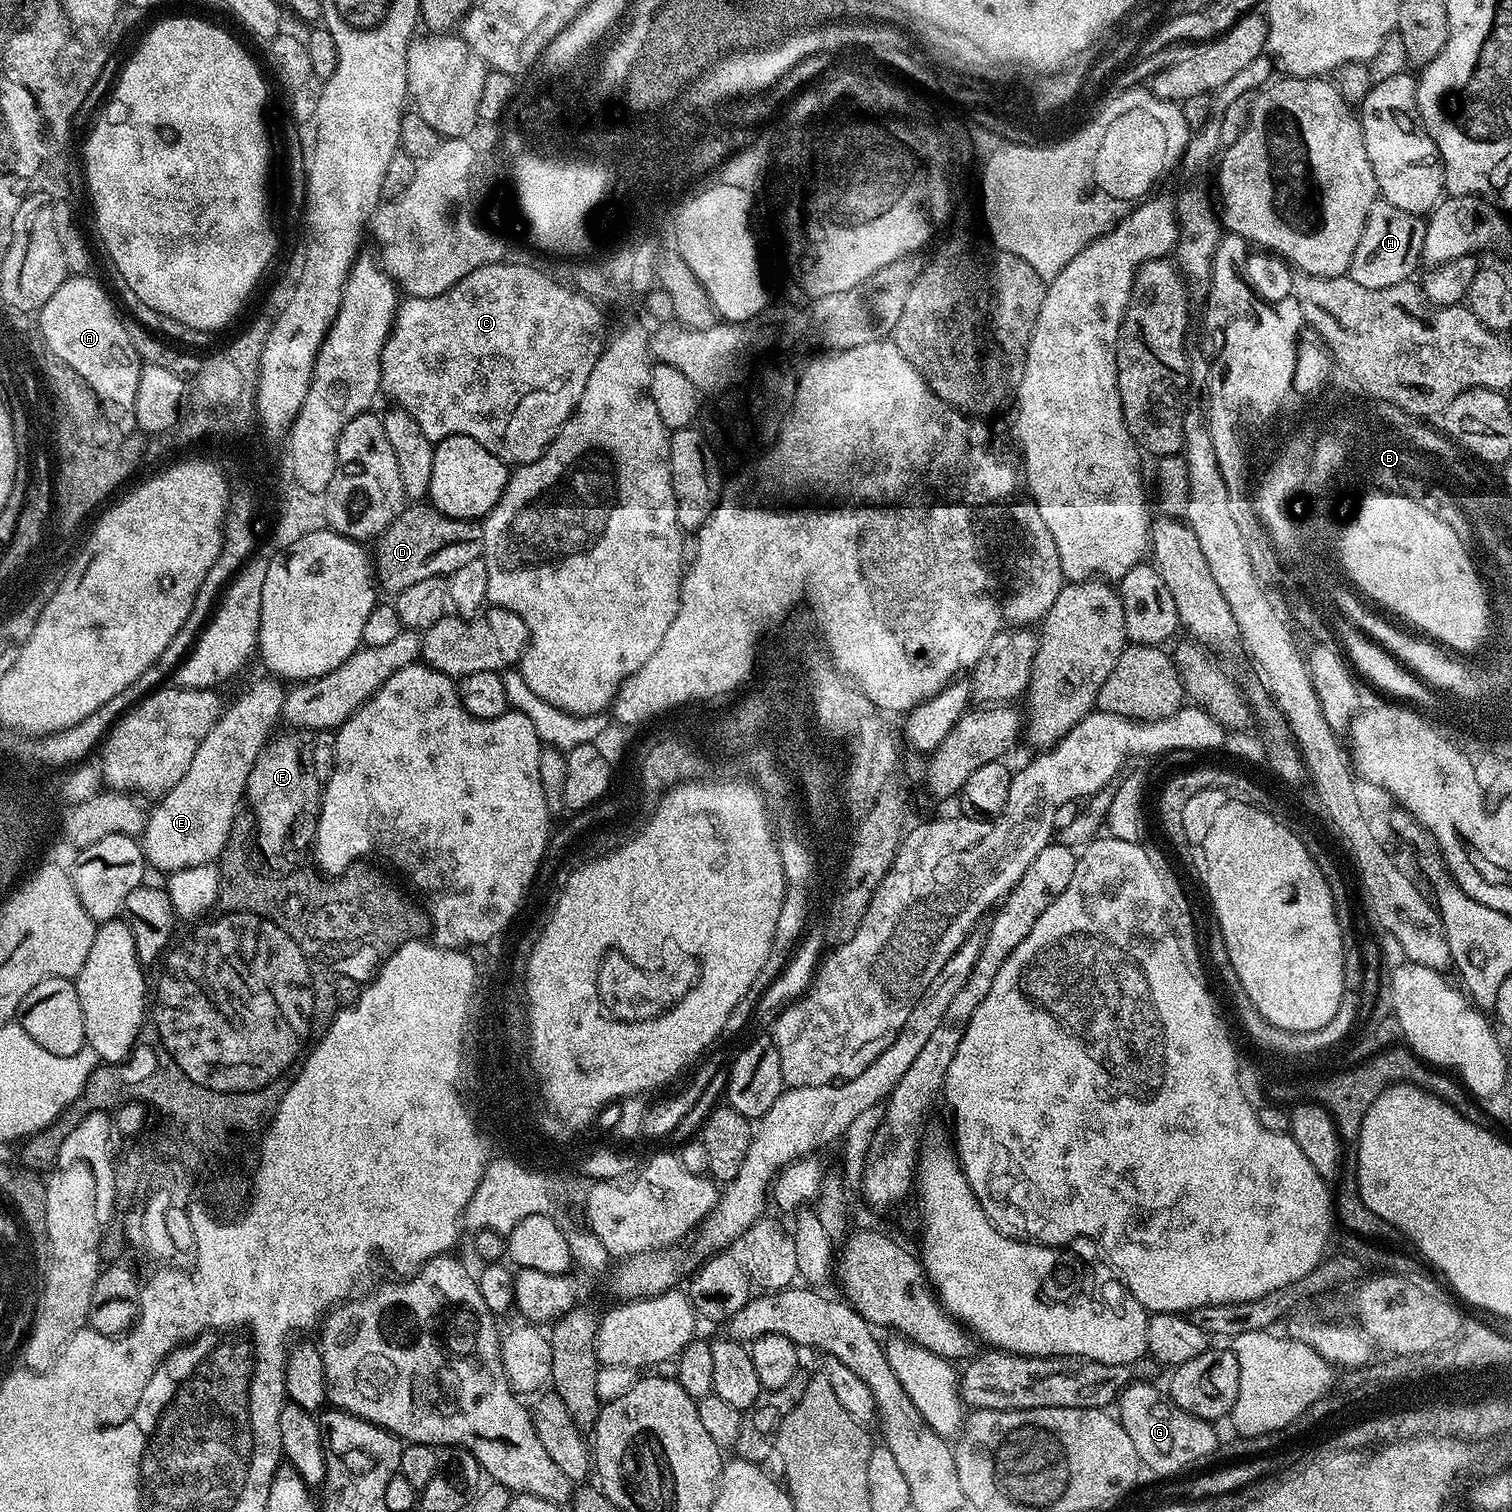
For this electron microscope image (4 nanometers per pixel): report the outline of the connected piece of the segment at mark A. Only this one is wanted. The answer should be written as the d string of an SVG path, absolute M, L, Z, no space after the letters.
M72 274L54 290L50 302L39 309L38 323L40 331L48 336L50 350L55 350L58 358L68 360L72 368L80 368L100 396L116 400L116 404L134 404L142 361L134 350L134 342L130 342L128 324L120 321L114 300L113 304L107 290L92 274Z

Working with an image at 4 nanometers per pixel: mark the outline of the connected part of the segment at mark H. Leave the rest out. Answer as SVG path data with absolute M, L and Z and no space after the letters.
M1381 203L1368 215L1362 238L1354 250L1350 275L1354 282L1361 286L1381 288L1394 286L1413 275L1416 264L1421 263L1420 255L1426 238L1426 223L1421 217L1406 210Z

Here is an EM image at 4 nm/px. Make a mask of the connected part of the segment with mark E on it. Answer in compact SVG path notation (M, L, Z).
M267 679L254 681L229 708L227 705L221 711L210 734L206 734L198 750L194 750L194 758L186 774L182 774L182 782L178 782L178 786L171 788L165 796L159 797L157 804L160 805L151 809L142 833L144 858L151 867L153 864L163 874L171 874L183 868L202 868L219 861L227 835L230 834L230 824L245 799L250 770L273 735L272 726L284 711L285 685L279 679Z

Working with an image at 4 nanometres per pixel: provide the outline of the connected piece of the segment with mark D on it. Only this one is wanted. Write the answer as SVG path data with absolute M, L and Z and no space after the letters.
M412 502L381 536L376 537L374 547L374 572L379 587L395 594L426 578L448 578L468 562L481 558L484 530L477 521L455 520L443 516L427 503Z

